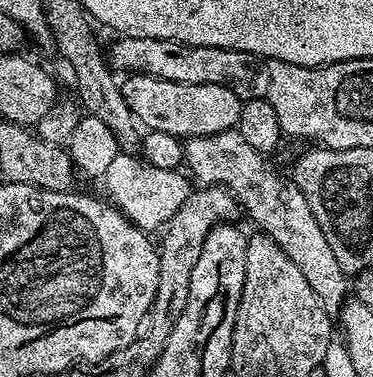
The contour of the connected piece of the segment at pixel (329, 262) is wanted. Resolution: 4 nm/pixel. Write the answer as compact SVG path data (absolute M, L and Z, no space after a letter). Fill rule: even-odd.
M226 129L217 132L216 135L205 137L190 137L184 142L184 164L193 173L192 178L200 184L219 184L232 193L232 196L239 202L242 212L248 213L262 232L289 255L289 259L305 275L305 283L313 287L313 291L319 297L319 302L323 304L323 310L329 315L335 315L342 310L349 297L349 274L337 263L337 255L333 255L333 250L329 247L329 242L325 239L325 231L317 223L305 195L301 195L301 189L297 187L294 180L281 177L266 161L266 156L254 150L244 138L239 129Z

